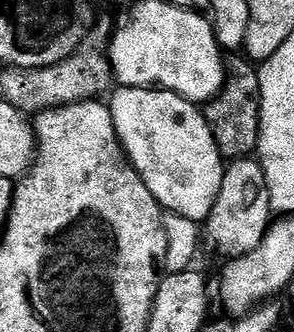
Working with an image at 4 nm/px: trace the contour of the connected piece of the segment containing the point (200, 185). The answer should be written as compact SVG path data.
M118 88L113 91L108 105L126 155L144 180L148 192L156 196L158 205L163 211L179 214L199 224L205 223L220 196L224 173L224 159L206 122L205 113L195 103L161 88Z

